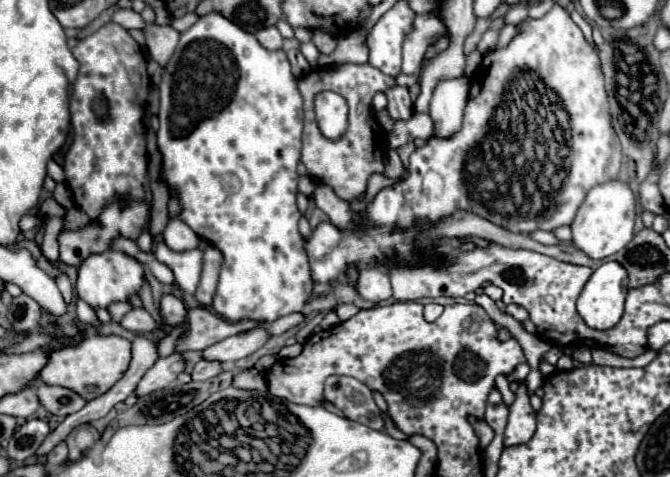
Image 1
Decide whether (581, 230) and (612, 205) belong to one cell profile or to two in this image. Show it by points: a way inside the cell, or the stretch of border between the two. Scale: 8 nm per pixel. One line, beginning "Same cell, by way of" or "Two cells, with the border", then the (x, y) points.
Same cell, by way of (598, 213)

